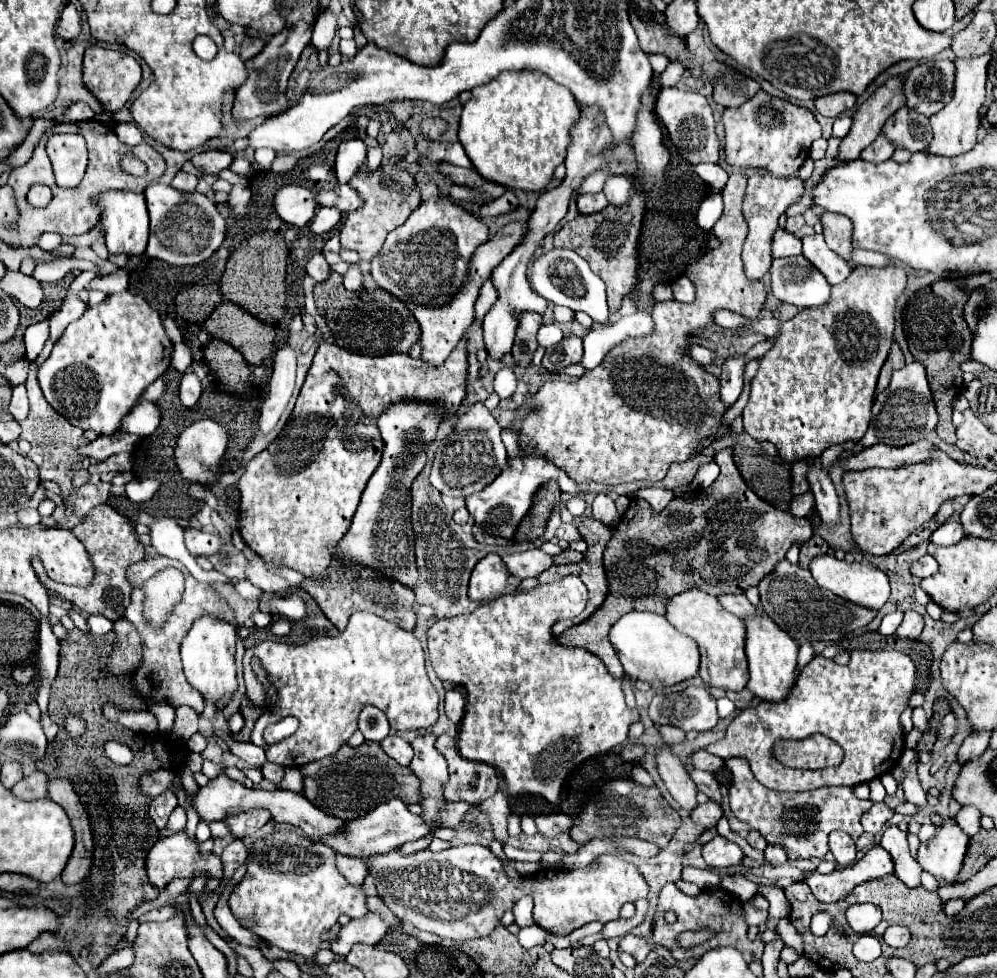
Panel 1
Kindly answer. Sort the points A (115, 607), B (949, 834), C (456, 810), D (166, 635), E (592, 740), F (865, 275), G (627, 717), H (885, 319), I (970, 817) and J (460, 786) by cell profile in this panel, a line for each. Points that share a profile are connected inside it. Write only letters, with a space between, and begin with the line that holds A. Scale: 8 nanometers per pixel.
A
B
C
D
E G
F H
I
J

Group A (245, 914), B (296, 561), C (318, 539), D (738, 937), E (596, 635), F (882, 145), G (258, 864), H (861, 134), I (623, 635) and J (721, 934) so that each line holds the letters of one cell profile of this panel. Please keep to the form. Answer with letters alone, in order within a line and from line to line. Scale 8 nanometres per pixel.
A G
B C
D J
E
F
H
I

